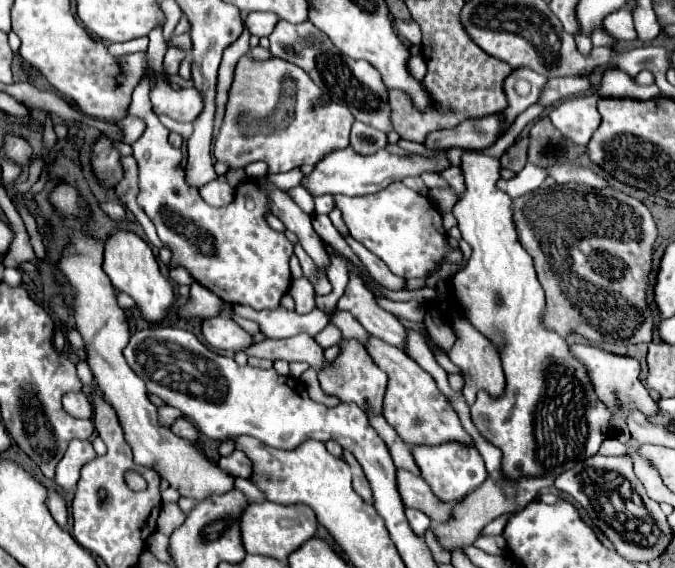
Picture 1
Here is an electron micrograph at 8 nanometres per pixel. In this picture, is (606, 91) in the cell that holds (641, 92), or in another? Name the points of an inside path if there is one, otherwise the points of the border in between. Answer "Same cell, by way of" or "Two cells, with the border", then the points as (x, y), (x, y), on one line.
Same cell, by way of (623, 84)

